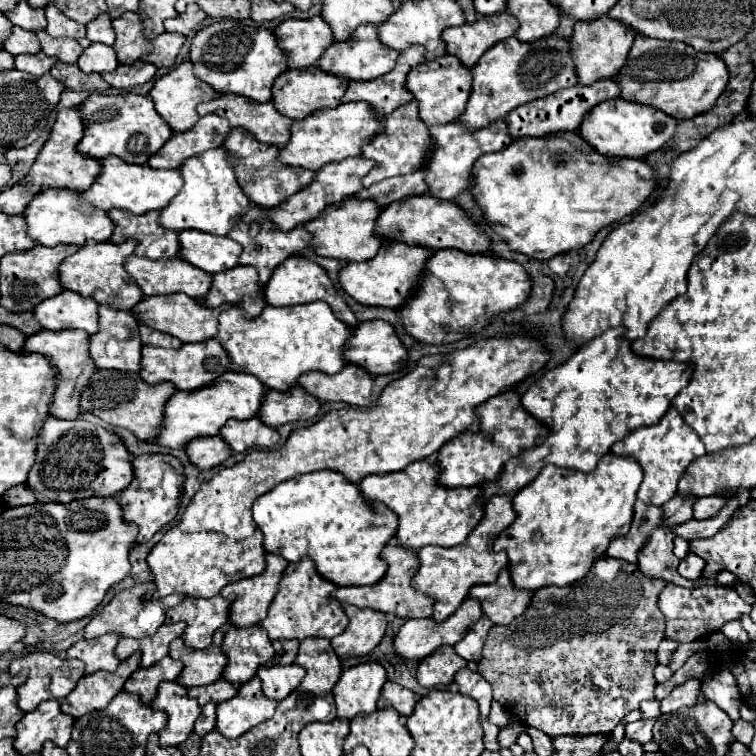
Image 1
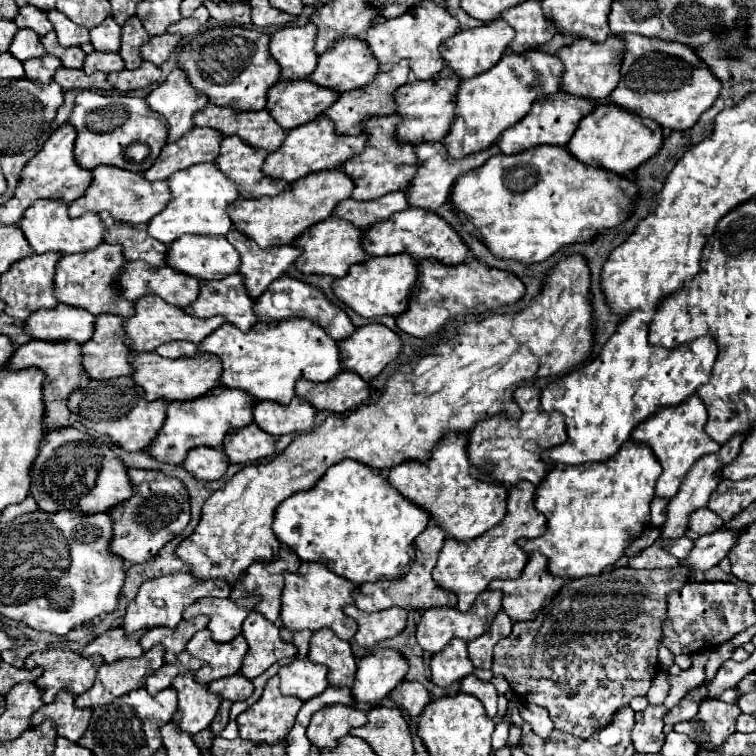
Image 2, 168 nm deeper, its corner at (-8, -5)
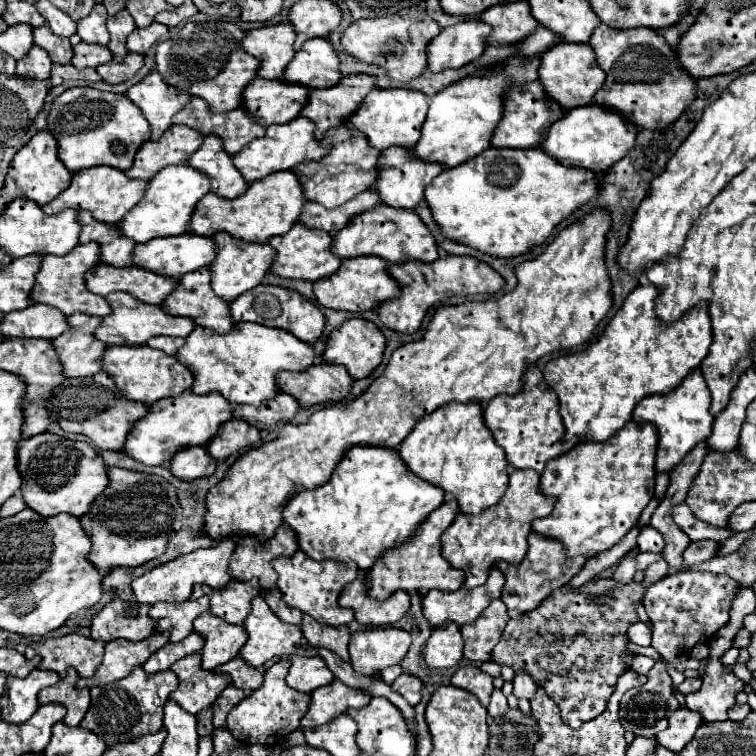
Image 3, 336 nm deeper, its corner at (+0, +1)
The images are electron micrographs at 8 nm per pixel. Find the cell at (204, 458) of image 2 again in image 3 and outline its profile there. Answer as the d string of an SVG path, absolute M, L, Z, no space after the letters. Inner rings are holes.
M204 446L184 448L170 462L170 472L184 482L212 476L214 470L216 470L216 460L206 452Z

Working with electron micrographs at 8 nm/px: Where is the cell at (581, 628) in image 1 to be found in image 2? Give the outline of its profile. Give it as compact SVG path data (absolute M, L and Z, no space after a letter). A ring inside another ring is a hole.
M608 568L600 576L568 580L560 594L536 620L518 622L512 634L494 646L492 672L502 674L520 704L538 704L548 710L554 728L588 738L608 726L614 714L628 706L632 698L646 696L658 674L658 646L662 642L662 622L666 618L666 596L682 588L690 570L634 570Z

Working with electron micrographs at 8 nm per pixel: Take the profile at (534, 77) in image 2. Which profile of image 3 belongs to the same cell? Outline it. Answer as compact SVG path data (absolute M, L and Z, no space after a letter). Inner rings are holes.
M512 58L502 68L490 68L480 74L466 76L438 92L430 100L430 110L422 124L422 136L416 146L412 146L412 152L416 152L420 160L458 166L464 160L470 160L472 156L486 150L490 146L492 132L504 112L504 90L510 84L538 80L538 66L538 58Z

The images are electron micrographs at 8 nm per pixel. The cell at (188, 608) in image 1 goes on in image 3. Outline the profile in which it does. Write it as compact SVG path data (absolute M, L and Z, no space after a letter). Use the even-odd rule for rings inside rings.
M230 580L224 588L208 588L206 584L194 586L192 600L200 596L210 598L210 612L224 618L230 624L242 624L248 618L248 608L252 608L252 598L260 592L260 584Z

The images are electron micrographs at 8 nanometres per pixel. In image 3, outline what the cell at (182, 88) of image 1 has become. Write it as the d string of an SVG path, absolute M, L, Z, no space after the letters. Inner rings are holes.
M156 70L134 84L126 92L126 98L130 98L148 120L152 130L150 140L158 140L172 126L172 116L190 100L186 92L168 86Z

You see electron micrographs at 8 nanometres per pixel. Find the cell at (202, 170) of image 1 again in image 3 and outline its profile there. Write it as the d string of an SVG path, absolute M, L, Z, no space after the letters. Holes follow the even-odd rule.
M168 166L148 182L144 198L120 220L120 232L134 242L148 242L162 236L184 234L198 200L210 192L210 180L190 166Z

